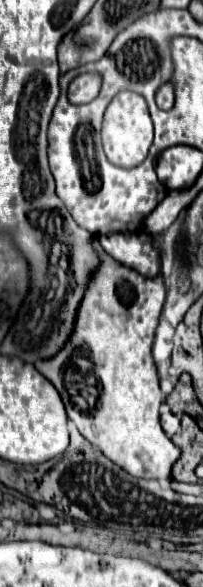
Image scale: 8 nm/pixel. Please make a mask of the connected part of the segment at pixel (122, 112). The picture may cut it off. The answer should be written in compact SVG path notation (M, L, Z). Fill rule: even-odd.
M122 91L110 101L102 123L102 145L110 163L118 167L136 167L146 159L152 145L152 119L142 95Z

